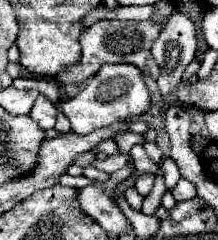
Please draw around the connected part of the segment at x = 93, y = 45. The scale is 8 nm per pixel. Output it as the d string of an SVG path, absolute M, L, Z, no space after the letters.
M167 18L163 22L153 22L153 20L141 20L141 22L121 22L121 20L99 20L93 26L85 28L83 34L79 36L81 44L81 60L75 62L73 66L67 66L67 70L61 70L55 74L55 82L67 86L67 84L83 84L89 76L97 74L101 64L119 64L119 62L129 62L135 64L141 72L157 78L159 76L159 66L155 58L151 58L151 46L155 38L161 34L161 28L167 24Z

